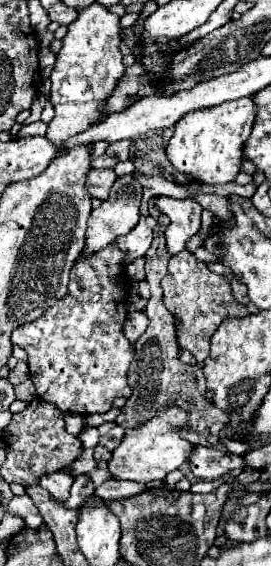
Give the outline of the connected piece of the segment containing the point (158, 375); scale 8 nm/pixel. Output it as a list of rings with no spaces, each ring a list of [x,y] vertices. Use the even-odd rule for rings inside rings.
[[[149,201],[149,209],[151,215],[157,219],[157,231],[154,231],[153,243],[151,249],[145,255],[145,273],[147,273],[147,283],[151,287],[151,299],[147,303],[145,315],[149,317],[149,327],[145,331],[143,337],[139,337],[139,341],[135,343],[135,361],[129,367],[129,387],[131,387],[131,395],[125,403],[125,407],[121,409],[119,417],[117,417],[117,425],[123,429],[135,429],[143,423],[147,423],[149,419],[153,419],[161,409],[169,407],[169,403],[177,405],[179,409],[187,411],[189,415],[189,425],[181,431],[183,439],[195,443],[195,445],[205,445],[205,447],[221,447],[219,445],[219,433],[221,429],[225,429],[225,425],[229,423],[229,413],[215,409],[207,399],[205,399],[205,377],[201,373],[201,369],[197,365],[187,365],[183,361],[179,361],[179,347],[175,343],[175,319],[173,315],[169,315],[169,311],[165,311],[165,305],[161,305],[161,279],[167,273],[167,263],[171,259],[167,247],[165,247],[165,227],[169,225],[169,219],[159,215],[159,211],[153,207],[153,201]]]

